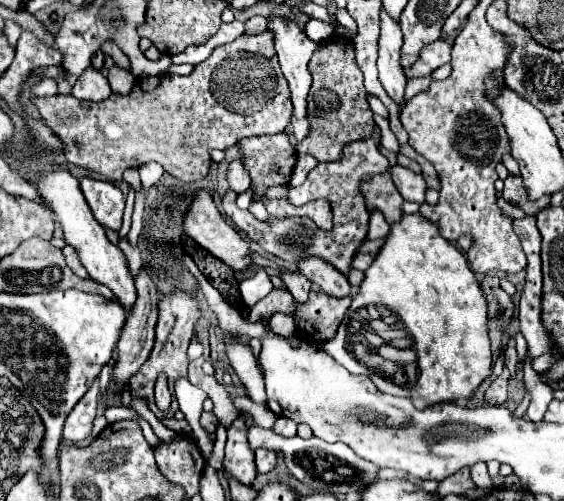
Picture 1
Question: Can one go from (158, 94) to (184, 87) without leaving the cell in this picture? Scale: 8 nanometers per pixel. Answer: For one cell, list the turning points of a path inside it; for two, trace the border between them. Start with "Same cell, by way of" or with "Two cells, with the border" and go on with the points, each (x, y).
Same cell, by way of (172, 99)

